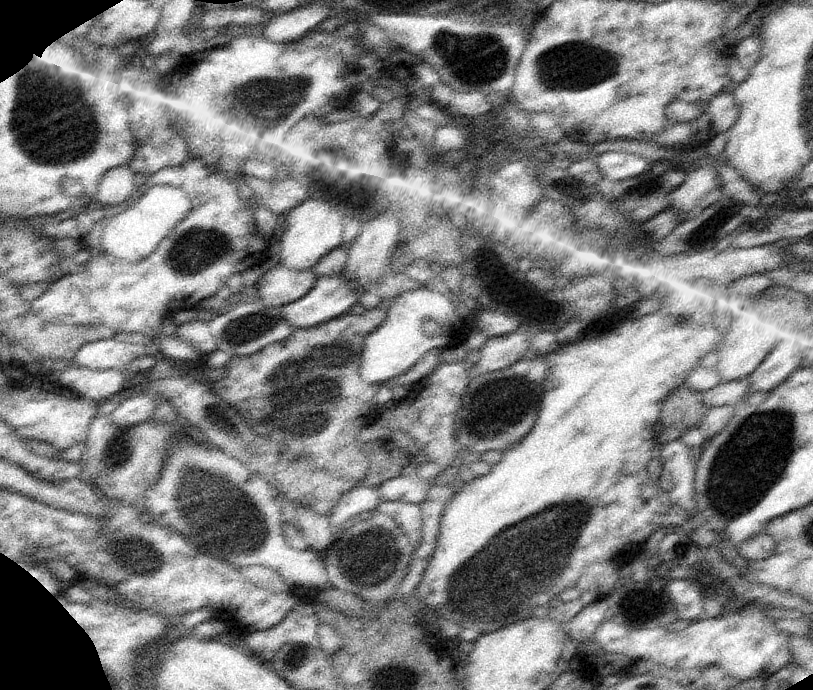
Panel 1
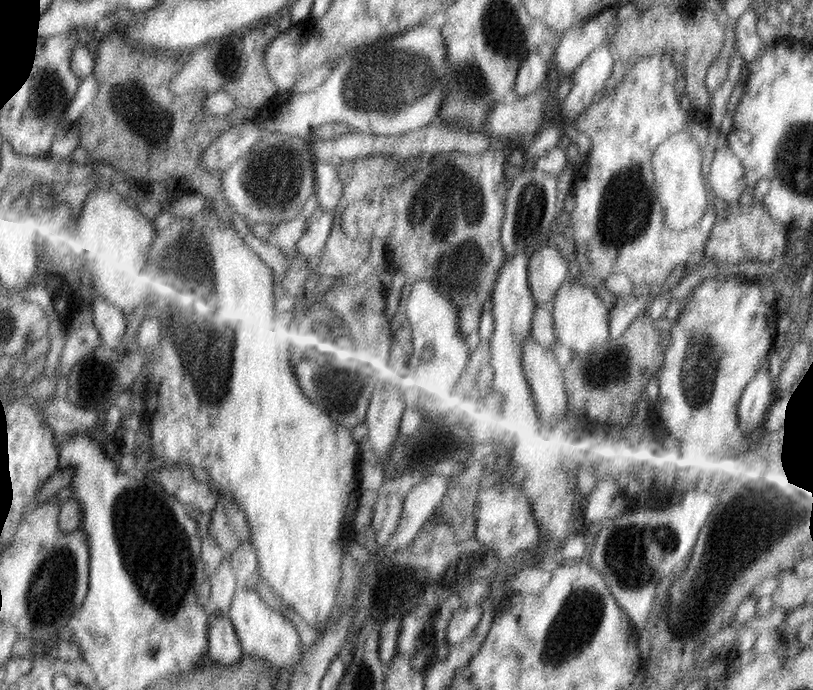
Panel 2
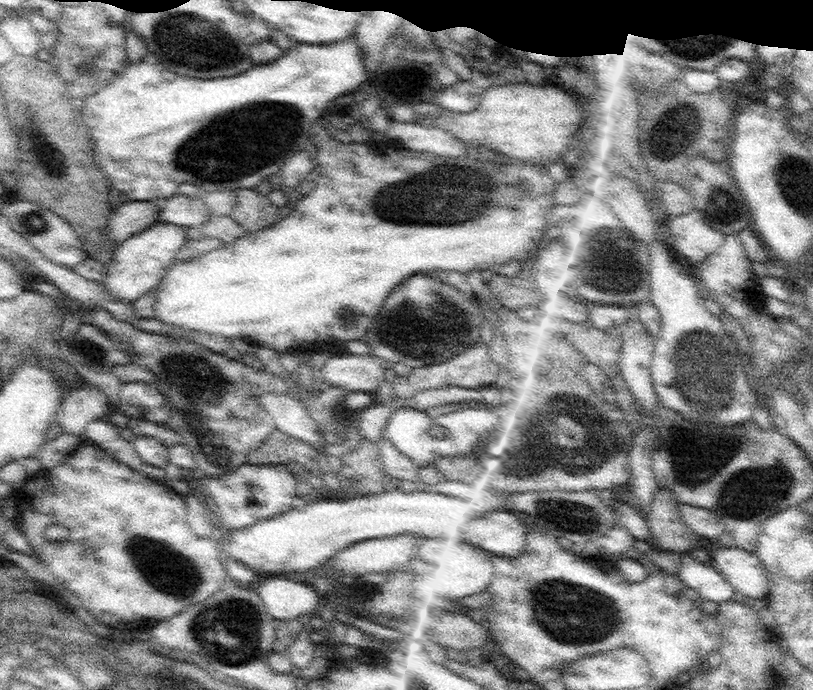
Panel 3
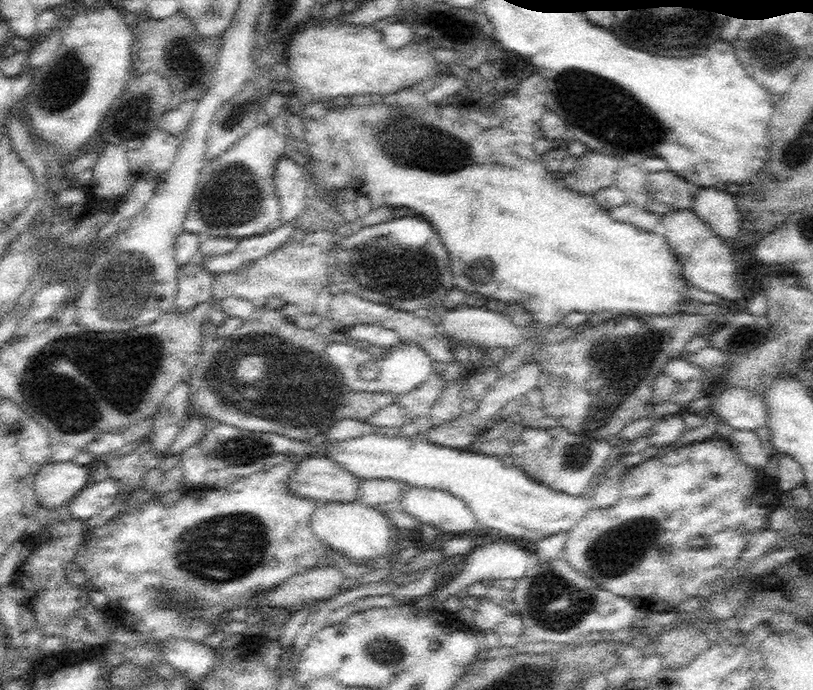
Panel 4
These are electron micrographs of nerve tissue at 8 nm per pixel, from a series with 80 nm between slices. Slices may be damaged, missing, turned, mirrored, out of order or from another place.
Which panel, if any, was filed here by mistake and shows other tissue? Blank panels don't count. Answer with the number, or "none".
none

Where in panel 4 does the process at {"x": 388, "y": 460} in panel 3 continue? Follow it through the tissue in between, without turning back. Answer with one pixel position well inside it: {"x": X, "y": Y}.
{"x": 416, "y": 404}

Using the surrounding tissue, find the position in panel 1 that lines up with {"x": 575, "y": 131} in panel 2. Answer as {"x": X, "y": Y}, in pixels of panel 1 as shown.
{"x": 161, "y": 334}

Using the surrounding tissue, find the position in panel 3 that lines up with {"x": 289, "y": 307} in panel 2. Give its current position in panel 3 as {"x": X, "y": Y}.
{"x": 473, "y": 291}

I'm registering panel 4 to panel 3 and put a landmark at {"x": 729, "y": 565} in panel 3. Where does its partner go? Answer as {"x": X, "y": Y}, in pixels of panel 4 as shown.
{"x": 74, "y": 479}

